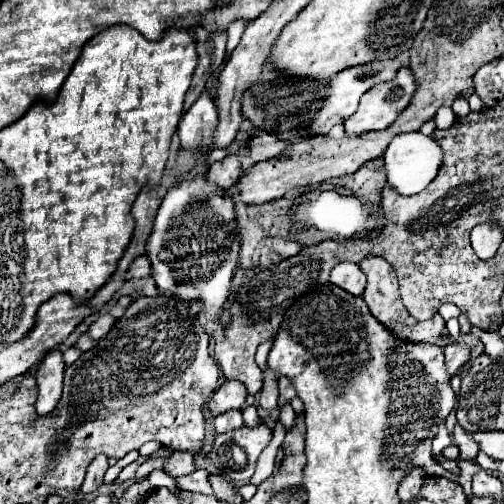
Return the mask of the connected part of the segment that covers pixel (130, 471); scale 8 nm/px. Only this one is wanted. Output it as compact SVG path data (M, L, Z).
M139 456L137 460L126 466L118 475L117 479L114 481L114 483L123 483L132 477L134 477L136 470L138 469L138 465L141 465L145 462L149 461L149 458L147 456Z

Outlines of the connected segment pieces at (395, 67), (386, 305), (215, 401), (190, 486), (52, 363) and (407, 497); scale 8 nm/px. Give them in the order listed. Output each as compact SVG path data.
M395 57L395 61L373 61L371 65L357 65L351 67L343 73L337 73L329 85L329 97L323 101L323 107L315 113L313 121L311 121L311 129L319 131L319 133L329 133L329 129L333 125L343 125L343 119L353 115L357 111L359 99L363 97L363 93L367 93L375 83L383 83L387 81L387 77L395 77L395 73L403 67L403 61L399 57Z
M365 257L361 261L361 271L367 275L367 287L363 293L363 299L371 311L371 315L385 325L397 339L401 339L403 343L433 343L437 347L445 347L449 343L453 343L447 327L445 327L445 319L441 315L433 315L427 321L415 321L415 317L411 317L407 313L407 309L401 303L401 295L399 295L399 287L397 287L397 277L395 271L391 269L391 265L387 261L383 261L383 257Z
M225 381L209 399L207 407L211 417L217 417L231 409L243 409L247 399L247 389L239 381Z
M197 469L197 471L193 471L191 475L177 479L177 483L179 483L181 489L191 491L191 493L203 493L203 495L211 495L211 493L213 493L205 469Z
M49 351L37 371L39 395L35 401L35 411L39 417L49 415L57 407L63 389L63 371L65 371L65 361L61 351Z
M415 467L401 483L399 483L399 499L401 503L405 501L411 501L411 497L415 497L423 485L423 479L425 479L425 471L421 467Z

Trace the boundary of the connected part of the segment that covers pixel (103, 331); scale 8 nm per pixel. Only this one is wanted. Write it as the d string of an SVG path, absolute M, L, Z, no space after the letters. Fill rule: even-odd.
M101 315L101 317L99 317L99 319L89 327L87 335L99 341L99 339L103 339L103 337L111 331L111 327L115 325L115 321L117 321L117 319L115 319L113 315Z

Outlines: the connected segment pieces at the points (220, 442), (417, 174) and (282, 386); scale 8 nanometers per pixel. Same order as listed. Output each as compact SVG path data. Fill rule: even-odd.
M267 425L241 427L215 437L211 449L211 463L219 469L219 475L229 481L249 481L255 473L259 453L271 441L273 431Z
M419 131L401 133L389 143L383 159L387 167L387 183L393 185L401 195L413 195L423 191L437 177L443 163L443 151L439 149L437 141L433 141L433 137L427 137Z
M279 377L279 407L283 405L283 403L287 403L287 401L291 401L293 397L295 397L297 393L295 393L295 387L287 381L287 377Z

